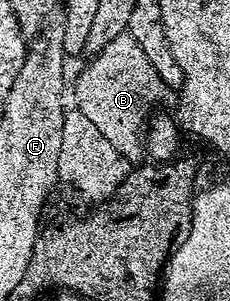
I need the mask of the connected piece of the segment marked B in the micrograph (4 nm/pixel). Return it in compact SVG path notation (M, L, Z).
M126 32L117 36L117 40L105 44L101 52L90 55L89 61L91 63L80 72L79 79L75 82L74 105L81 112L85 112L85 117L101 131L101 136L105 136L105 140L113 144L115 153L120 159L128 158L131 161L129 163L138 163L145 154L145 135L153 114L151 109L162 100L163 94L168 93L167 85L163 83L161 76L157 76L153 64L149 64L145 52L141 52L141 47L137 45L137 40L133 40L133 36L129 36Z

